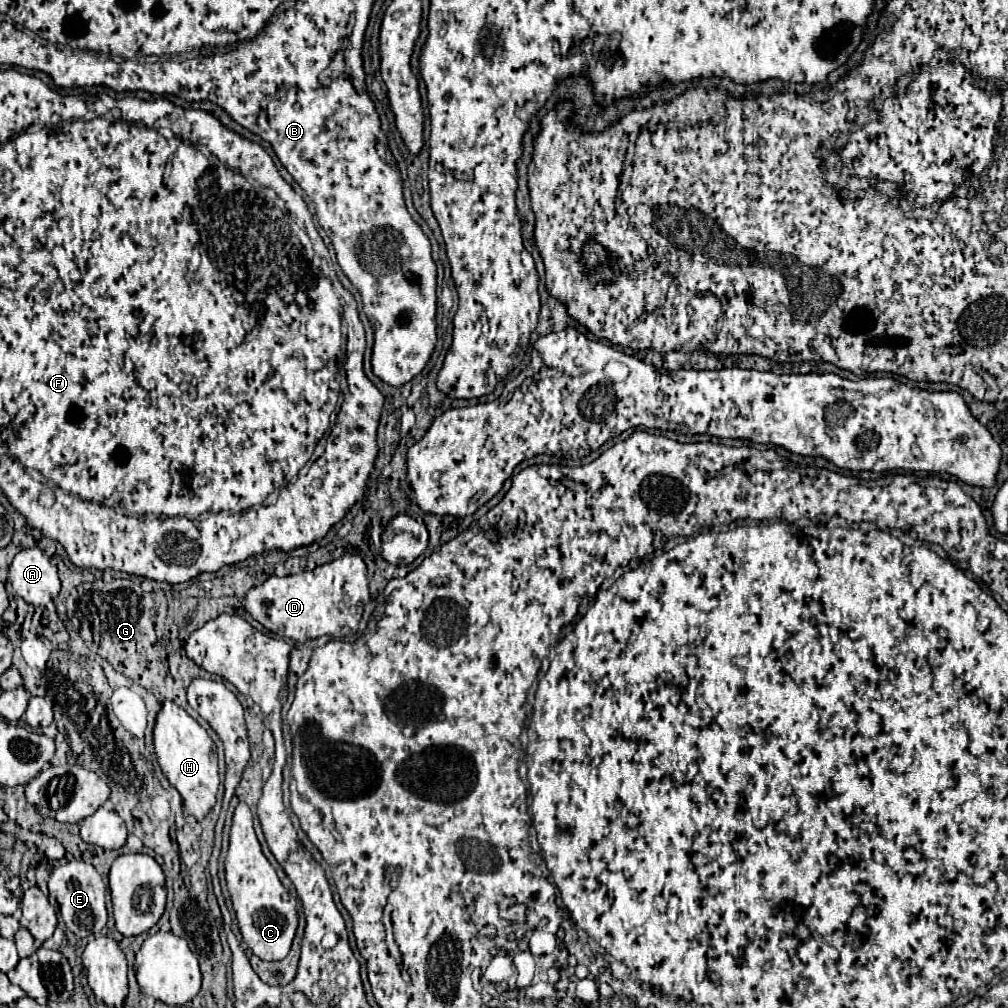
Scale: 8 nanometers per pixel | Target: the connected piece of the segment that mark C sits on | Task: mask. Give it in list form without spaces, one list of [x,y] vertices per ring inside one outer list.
[[[239,803],[233,815],[231,845],[225,859],[227,889],[237,915],[239,931],[249,951],[263,961],[281,961],[287,957],[297,931],[297,903],[291,903],[289,891],[279,881],[275,869],[267,861],[253,831],[253,817],[245,803]]]

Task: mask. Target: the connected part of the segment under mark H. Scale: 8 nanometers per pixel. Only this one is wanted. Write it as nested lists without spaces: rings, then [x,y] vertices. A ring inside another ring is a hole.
[[[163,701],[163,707],[157,715],[153,739],[155,739],[157,761],[161,765],[163,775],[183,797],[185,815],[191,815],[197,821],[203,821],[213,809],[215,795],[219,789],[217,753],[215,753],[213,739],[195,719],[191,719],[181,707],[177,707],[171,701]]]

